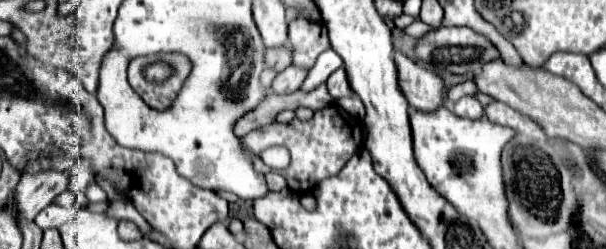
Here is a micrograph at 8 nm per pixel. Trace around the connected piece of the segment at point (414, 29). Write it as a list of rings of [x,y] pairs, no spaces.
[[[415,20],[413,24],[409,24],[407,28],[403,28],[403,32],[405,34],[409,34],[409,36],[413,36],[413,38],[421,38],[425,32],[429,32],[429,30],[433,30],[433,28],[429,28],[429,26],[425,26],[421,20]]]

